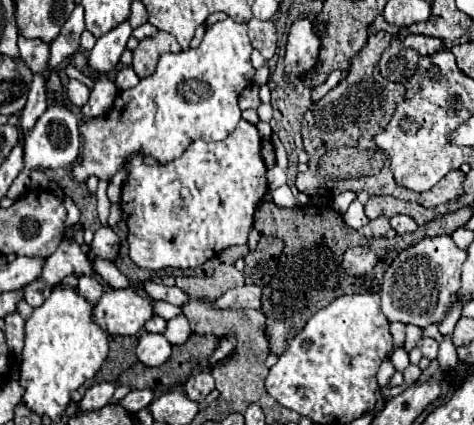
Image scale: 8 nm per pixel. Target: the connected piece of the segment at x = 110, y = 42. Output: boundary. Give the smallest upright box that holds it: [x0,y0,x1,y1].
[88,21,132,75]

